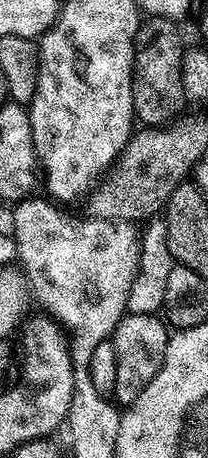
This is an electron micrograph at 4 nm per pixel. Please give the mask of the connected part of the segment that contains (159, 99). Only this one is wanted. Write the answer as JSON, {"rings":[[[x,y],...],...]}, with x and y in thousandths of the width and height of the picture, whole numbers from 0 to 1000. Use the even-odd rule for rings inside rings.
{"rings":[[[721,35],[668,55],[644,81],[644,253],[702,279],[793,277],[837,266],[880,247],[875,223],[899,221],[875,172],[885,98],[875,100],[875,74],[856,68],[856,57],[841,41]]]}

